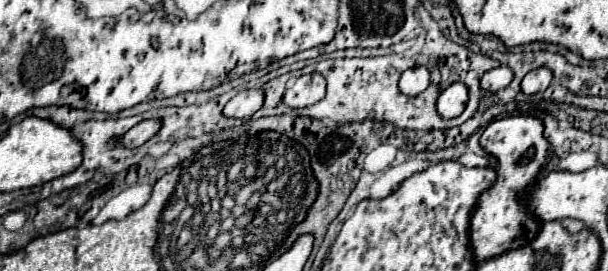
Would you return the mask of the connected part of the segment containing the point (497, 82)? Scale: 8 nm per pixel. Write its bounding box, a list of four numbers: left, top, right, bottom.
[480,66,514,92]

